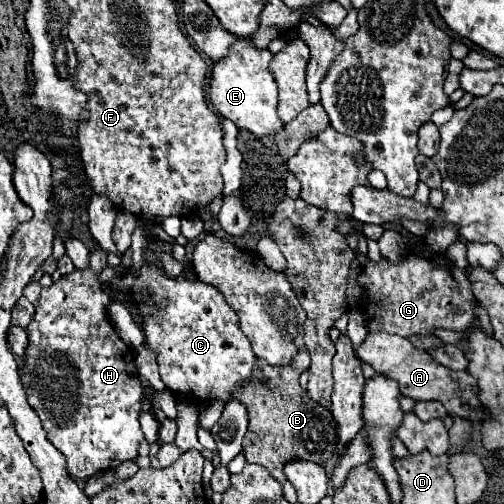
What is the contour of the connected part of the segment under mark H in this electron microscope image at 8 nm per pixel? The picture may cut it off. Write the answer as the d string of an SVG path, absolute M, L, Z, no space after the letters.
M94 248L86 268L74 268L50 288L42 288L42 294L34 304L36 312L32 322L26 326L28 348L22 358L24 364L18 370L22 386L26 388L28 404L34 408L34 412L38 412L42 428L46 428L46 436L50 436L54 448L66 456L66 468L76 478L88 478L98 470L110 468L112 462L116 468L126 460L134 460L138 456L138 446L144 440L138 422L142 414L144 388L132 360L132 348L124 344L108 318L112 294L100 280L106 260L108 254L102 248Z

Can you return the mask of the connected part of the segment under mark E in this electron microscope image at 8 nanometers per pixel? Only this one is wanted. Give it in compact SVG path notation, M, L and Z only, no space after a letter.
M238 38L228 54L214 62L212 66L212 78L210 78L210 88L208 88L208 98L212 106L228 120L232 120L238 128L244 128L256 136L274 136L280 128L282 122L276 114L276 104L278 104L278 88L268 72L268 64L272 60L272 54L264 48L256 48L250 44L246 38Z

